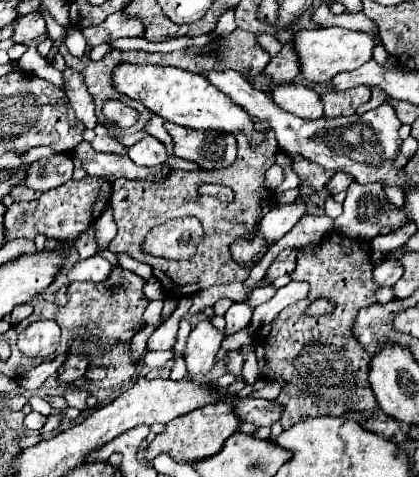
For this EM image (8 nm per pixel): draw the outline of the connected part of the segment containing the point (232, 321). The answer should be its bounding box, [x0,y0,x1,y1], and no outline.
[224,303,252,335]

